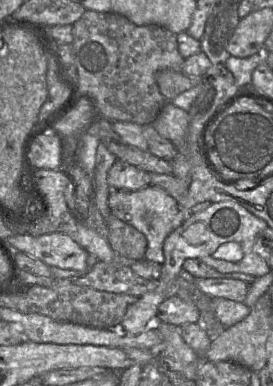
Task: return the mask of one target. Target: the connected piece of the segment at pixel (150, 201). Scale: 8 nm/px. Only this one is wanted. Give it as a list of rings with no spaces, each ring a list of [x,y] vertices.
[[[148,185],[137,191],[111,190],[108,198],[111,213],[123,222],[141,232],[147,240],[145,260],[164,263],[163,244],[174,228],[179,226],[186,215],[180,204],[162,188]]]

